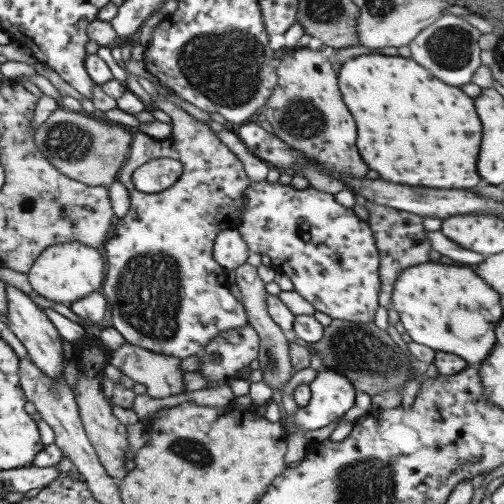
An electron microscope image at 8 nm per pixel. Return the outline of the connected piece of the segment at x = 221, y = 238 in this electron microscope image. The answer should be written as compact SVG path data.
M238 229L223 230L216 237L213 256L220 266L228 271L246 264L250 251L246 241L242 238Z

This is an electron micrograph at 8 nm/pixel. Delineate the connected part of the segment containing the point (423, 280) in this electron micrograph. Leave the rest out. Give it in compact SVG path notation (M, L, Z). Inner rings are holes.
M426 262L420 266L409 266L398 275L391 299L393 309L399 314L400 322L414 342L429 346L437 352L456 354L464 358L469 366L477 367L495 345L494 330L502 318L501 297L483 278L478 278L478 274L470 266L460 266L460 264L444 266L436 262Z

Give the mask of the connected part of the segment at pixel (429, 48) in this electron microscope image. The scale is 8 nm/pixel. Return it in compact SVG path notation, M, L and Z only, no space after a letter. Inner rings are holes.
M443 16L427 26L413 42L410 42L411 58L420 66L428 68L442 82L461 87L471 82L473 72L481 65L481 50L478 44L480 35L472 24L462 20L460 16Z

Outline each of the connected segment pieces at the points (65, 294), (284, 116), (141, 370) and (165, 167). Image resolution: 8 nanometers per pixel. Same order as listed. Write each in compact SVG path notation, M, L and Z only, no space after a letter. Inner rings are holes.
M70 241L46 248L27 272L33 295L70 305L100 290L105 276L105 258L96 248L86 245L80 241Z
M297 47L294 54L278 55L277 85L264 106L264 114L274 134L292 148L302 151L330 174L334 171L366 176L368 166L356 148L356 124L338 90L338 78L327 50Z
M125 342L112 351L109 362L135 383L144 384L152 398L185 392L182 377L185 372L181 367L182 359L178 357L155 353Z
M157 158L145 162L132 173L136 190L146 194L158 193L170 188L182 172L182 163L169 158Z

